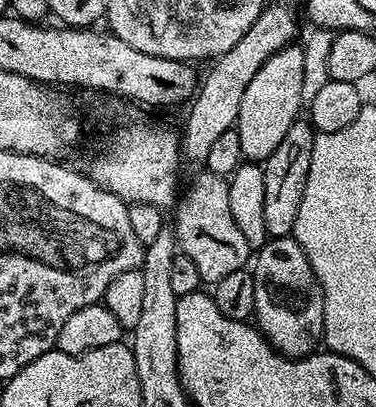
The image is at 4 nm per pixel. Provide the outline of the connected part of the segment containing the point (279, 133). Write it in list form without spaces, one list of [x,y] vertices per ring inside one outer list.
[[[289,45],[271,55],[266,65],[258,69],[254,81],[250,81],[250,86],[242,96],[242,109],[238,109],[238,121],[234,130],[238,133],[238,141],[242,144],[244,158],[249,163],[263,164],[264,160],[270,157],[270,153],[278,149],[282,137],[286,137],[290,125],[294,125],[301,114],[302,104],[306,99],[304,51],[296,46]]]

